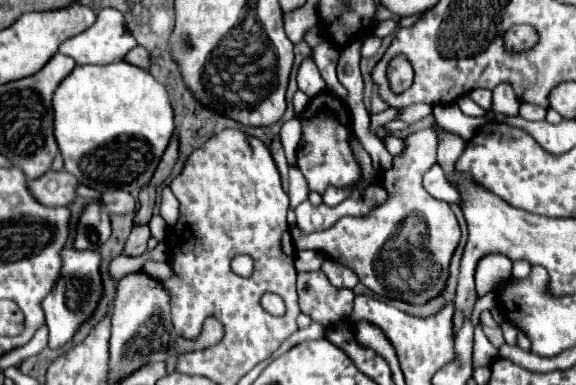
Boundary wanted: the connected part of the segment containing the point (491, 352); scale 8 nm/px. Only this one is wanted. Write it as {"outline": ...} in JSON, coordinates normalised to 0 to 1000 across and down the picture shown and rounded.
{"outline":[[[830,844],[823,860],[823,953],[840,953],[840,948],[854,948],[865,932],[865,906],[844,881],[844,870],[837,865],[837,849]]]}

